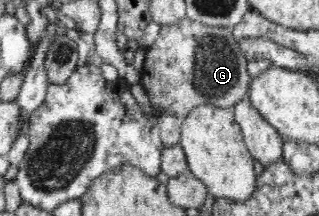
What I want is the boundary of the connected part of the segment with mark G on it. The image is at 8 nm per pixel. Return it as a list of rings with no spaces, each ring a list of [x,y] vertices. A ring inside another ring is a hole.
[[[186,17],[162,26],[153,45],[145,51],[140,84],[156,114],[169,112],[183,121],[196,106],[214,103],[233,108],[240,99],[248,97],[252,77],[241,43],[231,29],[206,26]]]

